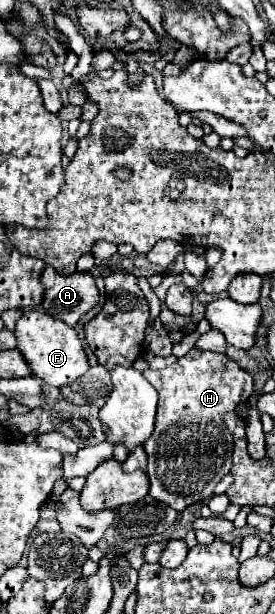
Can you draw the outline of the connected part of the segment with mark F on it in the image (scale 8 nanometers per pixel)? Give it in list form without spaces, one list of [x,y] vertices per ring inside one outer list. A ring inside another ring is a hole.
[[[26,311],[18,323],[16,323],[16,339],[18,339],[18,349],[24,355],[24,359],[30,363],[32,375],[42,379],[44,383],[50,383],[54,387],[68,385],[82,377],[88,369],[88,355],[82,347],[82,341],[76,333],[74,327],[64,325],[64,321],[48,317],[42,311]]]

